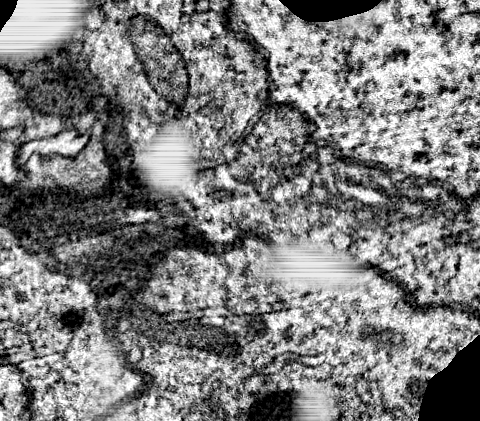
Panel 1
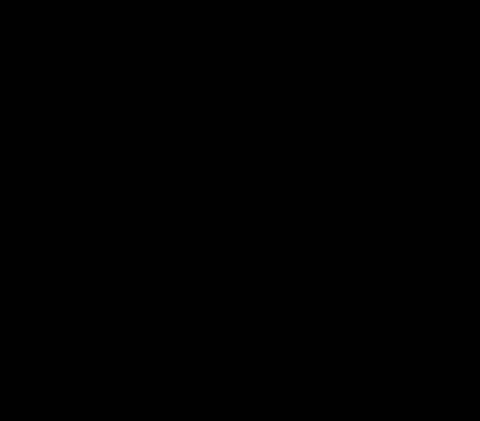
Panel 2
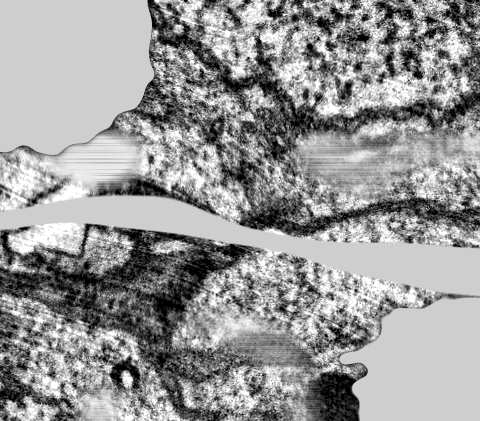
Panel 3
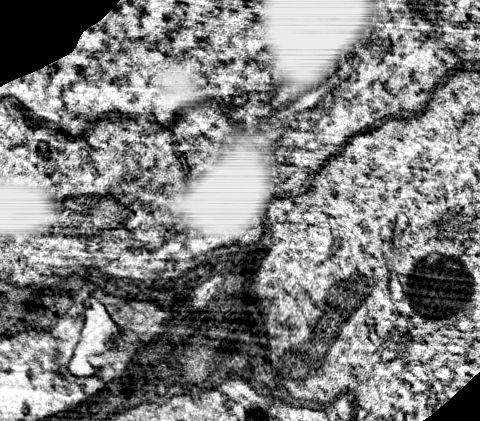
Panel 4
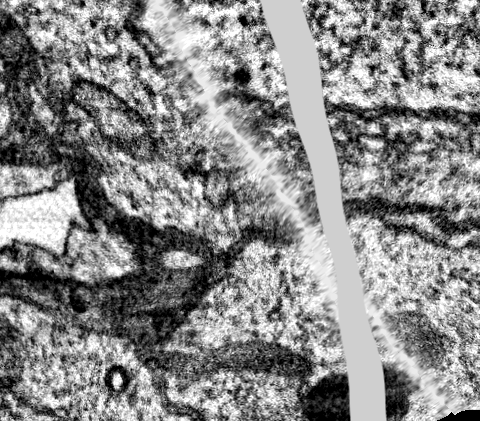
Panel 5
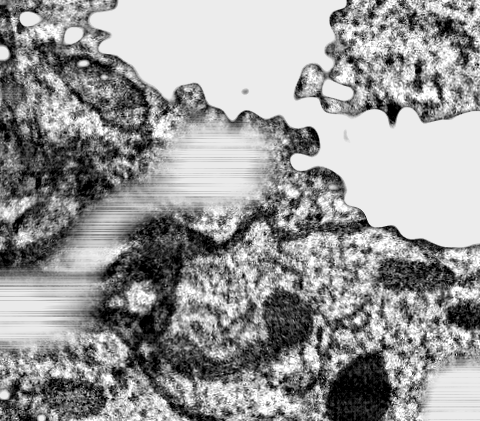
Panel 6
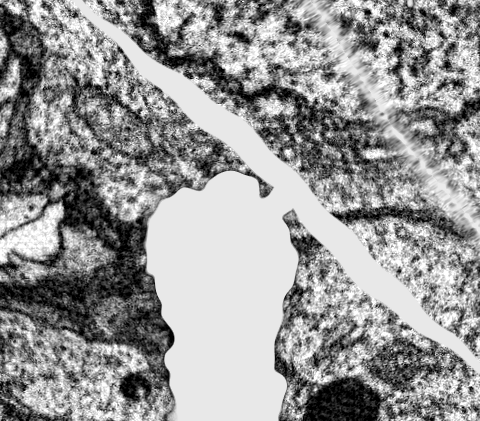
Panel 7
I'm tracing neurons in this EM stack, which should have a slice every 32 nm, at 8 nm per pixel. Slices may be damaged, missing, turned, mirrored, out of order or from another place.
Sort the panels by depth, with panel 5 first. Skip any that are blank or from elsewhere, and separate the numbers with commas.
5, 3, 7, 4, 1, 6

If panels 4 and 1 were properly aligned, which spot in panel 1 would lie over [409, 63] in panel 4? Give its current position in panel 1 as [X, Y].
[459, 267]

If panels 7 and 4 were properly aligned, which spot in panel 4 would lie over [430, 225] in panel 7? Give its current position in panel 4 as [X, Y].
[392, 123]

